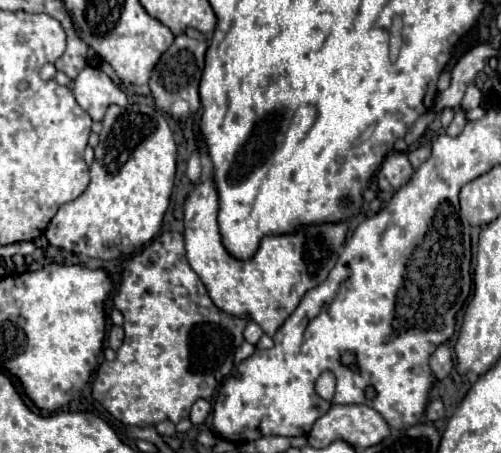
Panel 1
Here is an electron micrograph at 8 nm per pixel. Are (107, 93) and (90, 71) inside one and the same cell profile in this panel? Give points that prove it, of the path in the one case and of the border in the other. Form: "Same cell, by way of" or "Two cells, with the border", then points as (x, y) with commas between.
Same cell, by way of (99, 84)

